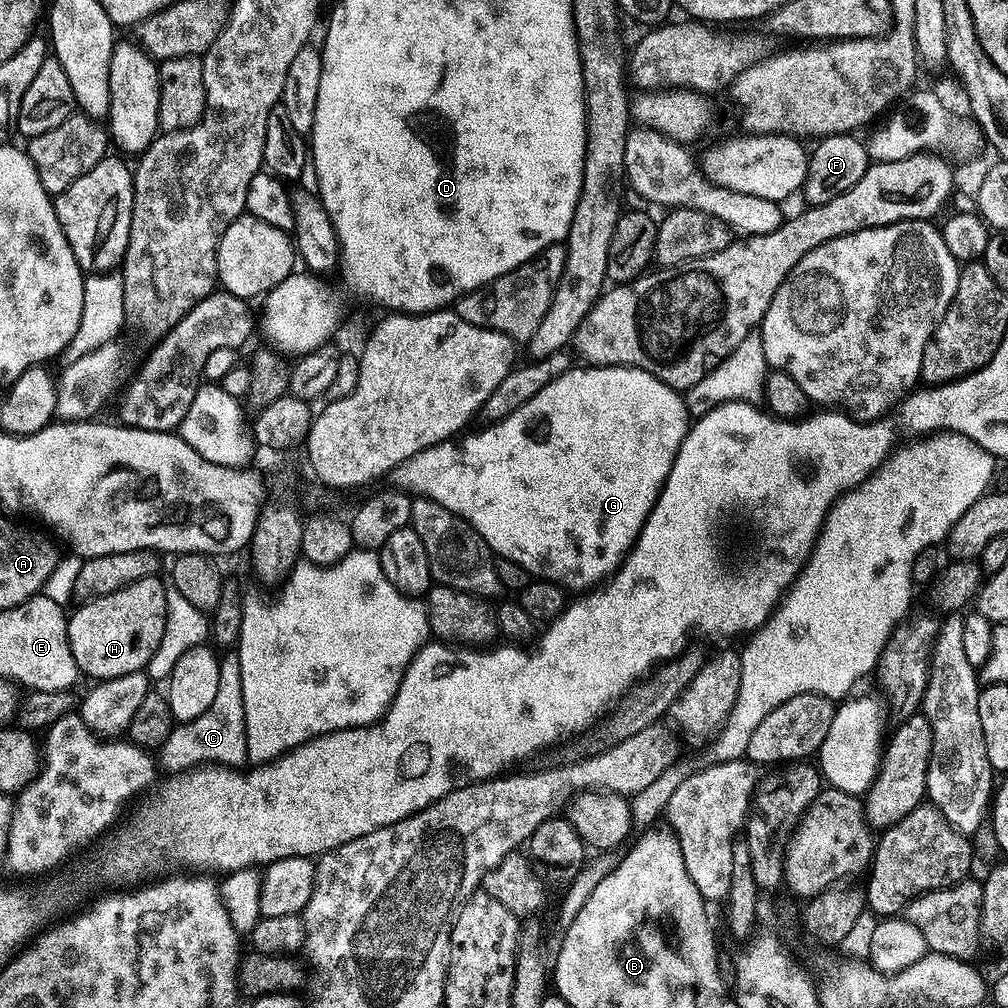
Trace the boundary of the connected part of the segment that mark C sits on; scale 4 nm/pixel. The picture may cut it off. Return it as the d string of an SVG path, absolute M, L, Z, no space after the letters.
M228 654L220 660L218 670L218 691L214 702L206 712L199 714L192 721L177 723L173 727L170 738L158 750L161 765L169 768L169 773L179 774L201 766L223 766L239 769L240 763L248 760L246 750L246 714L242 706L242 670L240 658L236 654Z

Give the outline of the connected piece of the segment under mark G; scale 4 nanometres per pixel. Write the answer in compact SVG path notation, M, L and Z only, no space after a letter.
M574 366L566 374L562 374L562 378L554 378L554 382L550 382L550 386L546 386L546 390L538 390L538 394L534 394L534 398L530 398L530 402L526 402L522 406L518 406L518 410L514 410L514 414L510 414L504 420L498 420L489 423L488 428L484 428L481 432L476 432L473 436L465 435L464 441L461 444L457 442L445 442L442 444L435 444L430 446L426 450L422 450L418 454L414 454L410 457L405 464L395 469L394 476L398 479L404 480L403 487L407 489L409 493L416 496L428 496L434 502L438 502L442 506L446 506L446 510L455 512L456 515L461 516L462 519L467 520L468 525L479 534L488 545L492 547L493 553L501 560L509 560L510 562L518 562L518 566L522 566L526 571L530 573L533 578L539 578L542 580L549 580L555 584L559 584L561 588L565 590L571 590L571 588L580 588L579 590L588 590L593 586L599 585L601 581L612 575L617 568L620 567L620 563L624 561L624 557L627 556L628 551L631 550L633 544L640 536L641 530L644 528L644 524L648 520L648 515L651 514L652 508L656 504L657 498L660 496L660 491L664 488L666 478L670 474L670 470L674 466L676 461L676 455L678 450L682 446L684 441L684 435L687 434L690 427L690 417L688 409L686 407L686 400L683 395L677 389L666 386L658 378L654 378L649 372L643 372L641 368L625 368L623 366Z

